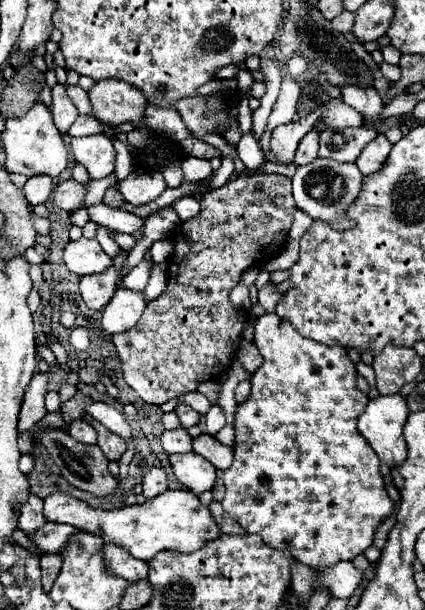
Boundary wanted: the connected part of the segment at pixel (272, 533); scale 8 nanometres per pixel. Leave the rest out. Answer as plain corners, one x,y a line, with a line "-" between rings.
263,314
257,318
253,342
263,356
263,364
261,364
261,368
255,370
255,374
251,378
253,388
251,388
249,398
243,404
239,404
235,410
235,424
233,424
235,426
235,444
233,444
235,460
233,460
231,468
227,468
223,474
223,482
227,488
225,498
221,502
223,510
233,520
237,520
245,528
245,532
259,534
265,540
265,544
269,544
271,548
291,552
299,562
311,566
315,570
325,570
341,560
353,560
353,556
363,554
363,550
373,544
373,534
375,534
377,524
395,512
395,508
387,496
385,482
379,474
377,454
373,452
373,448
369,448
369,442
365,442
365,438
357,432
357,418
361,416
361,412
367,408
367,402
369,402
369,398
355,384
357,370
341,346
325,346
325,344
313,342
309,338
303,338
293,328
293,324
289,324
289,320
285,320
277,314

